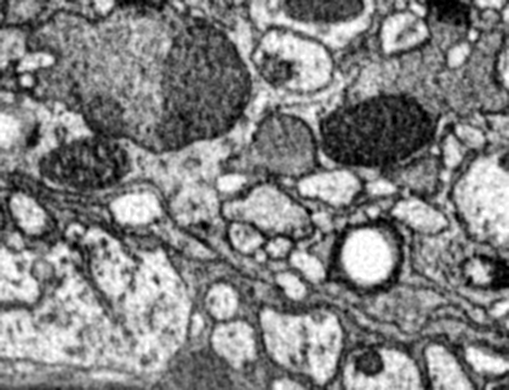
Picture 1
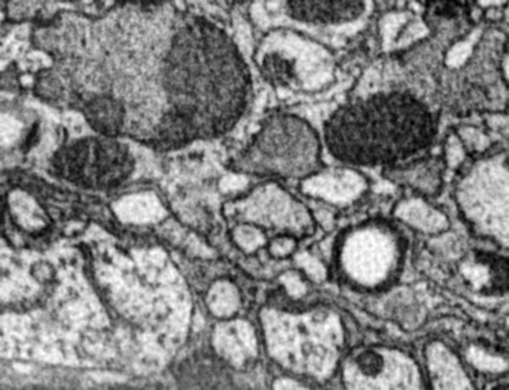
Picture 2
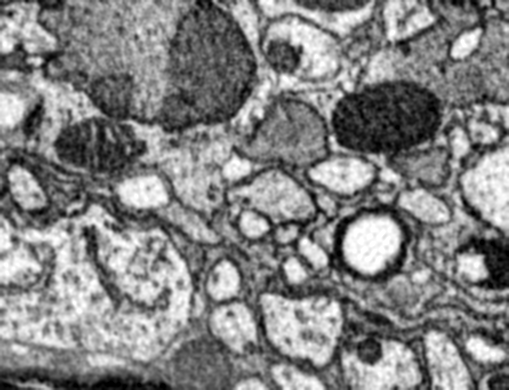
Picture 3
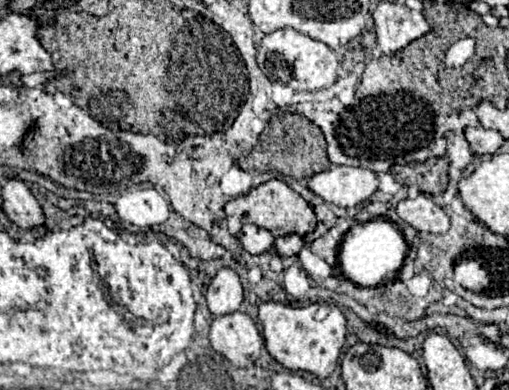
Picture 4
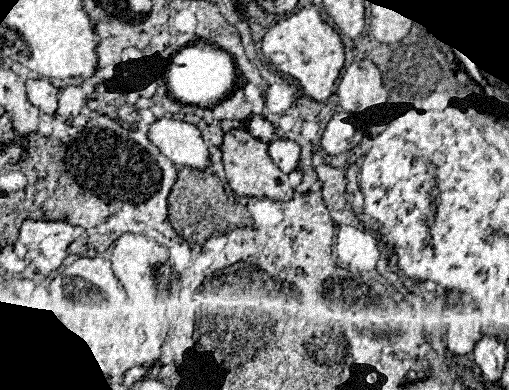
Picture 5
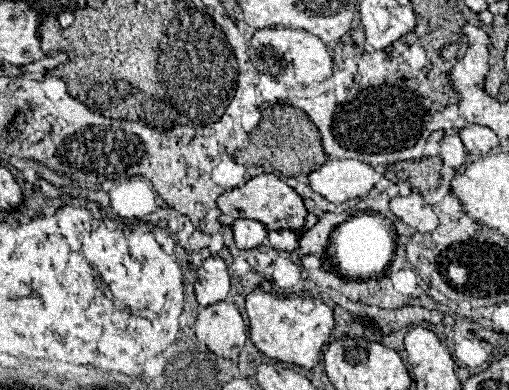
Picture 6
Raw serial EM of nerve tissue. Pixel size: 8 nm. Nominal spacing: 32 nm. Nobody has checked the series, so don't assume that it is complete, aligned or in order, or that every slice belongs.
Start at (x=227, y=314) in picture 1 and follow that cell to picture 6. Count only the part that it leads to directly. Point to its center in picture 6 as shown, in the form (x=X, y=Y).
(x=213, y=283)

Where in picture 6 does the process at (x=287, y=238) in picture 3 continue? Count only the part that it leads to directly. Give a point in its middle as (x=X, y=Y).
(x=282, y=241)

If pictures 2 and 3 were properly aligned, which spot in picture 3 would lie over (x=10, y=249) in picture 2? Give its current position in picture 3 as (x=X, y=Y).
(x=11, y=230)

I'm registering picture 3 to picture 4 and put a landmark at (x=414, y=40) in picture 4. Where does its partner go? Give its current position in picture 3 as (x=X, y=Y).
(x=420, y=31)

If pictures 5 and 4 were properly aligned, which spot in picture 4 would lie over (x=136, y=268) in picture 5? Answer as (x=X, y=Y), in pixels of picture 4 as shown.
(x=308, y=58)

